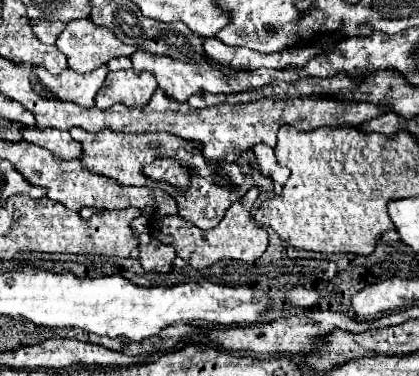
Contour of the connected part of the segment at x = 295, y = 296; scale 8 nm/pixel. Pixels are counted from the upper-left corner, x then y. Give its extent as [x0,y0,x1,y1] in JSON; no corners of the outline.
[287,287,319,307]

